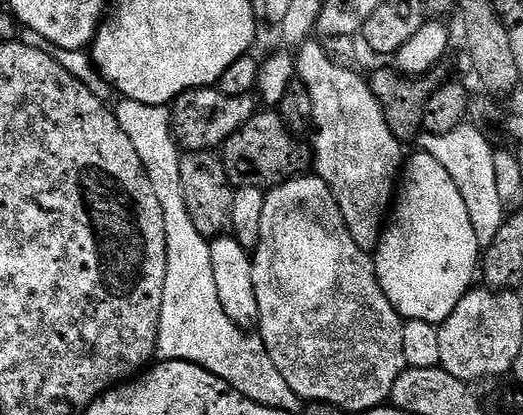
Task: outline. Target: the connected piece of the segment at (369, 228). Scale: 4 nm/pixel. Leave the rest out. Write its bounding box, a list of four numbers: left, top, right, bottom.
[296,48,404,251]

